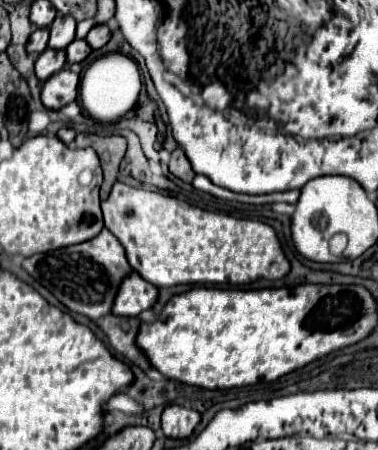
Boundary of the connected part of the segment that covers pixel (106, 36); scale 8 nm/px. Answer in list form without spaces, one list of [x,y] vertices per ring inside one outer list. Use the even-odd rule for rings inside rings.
[[[107,25],[93,27],[93,29],[89,31],[89,35],[85,37],[85,41],[91,45],[91,49],[101,49],[109,39],[111,39],[111,29],[109,29]]]

